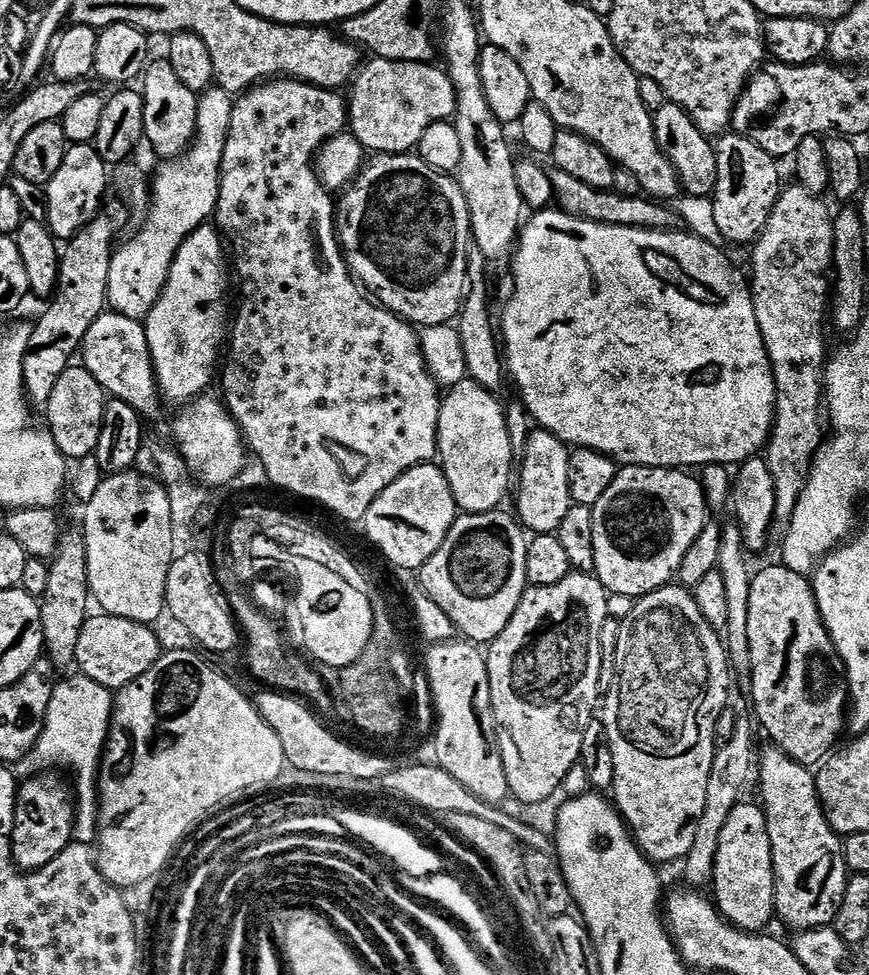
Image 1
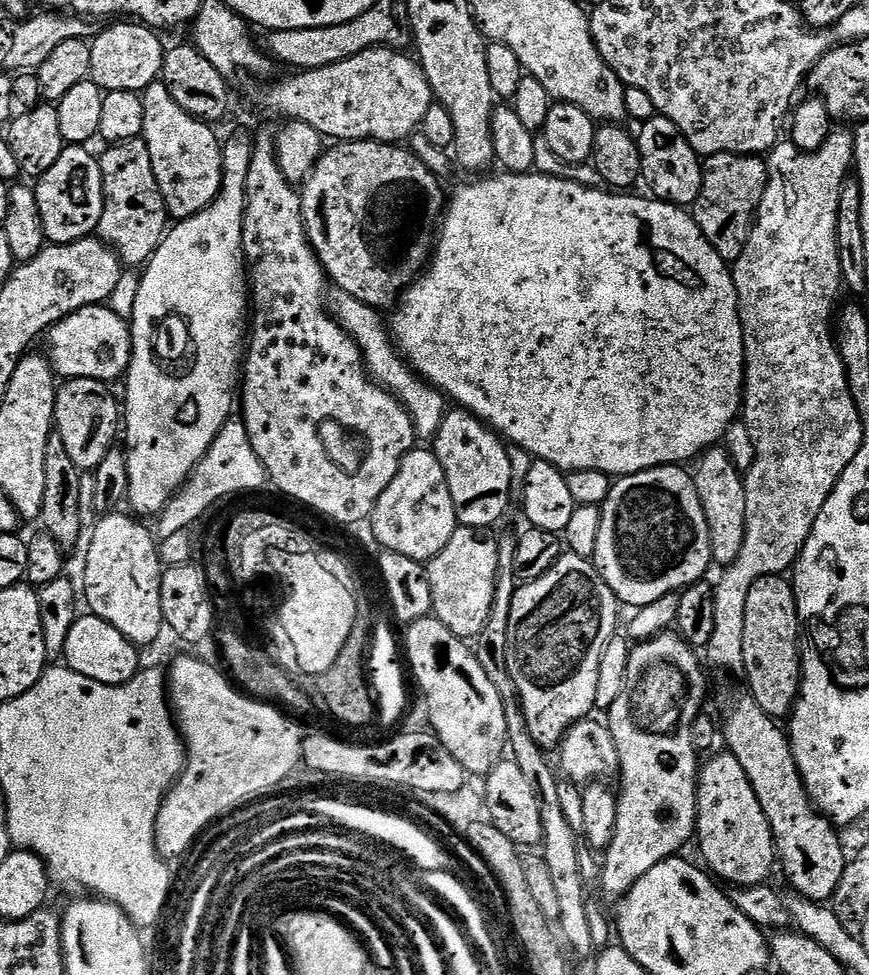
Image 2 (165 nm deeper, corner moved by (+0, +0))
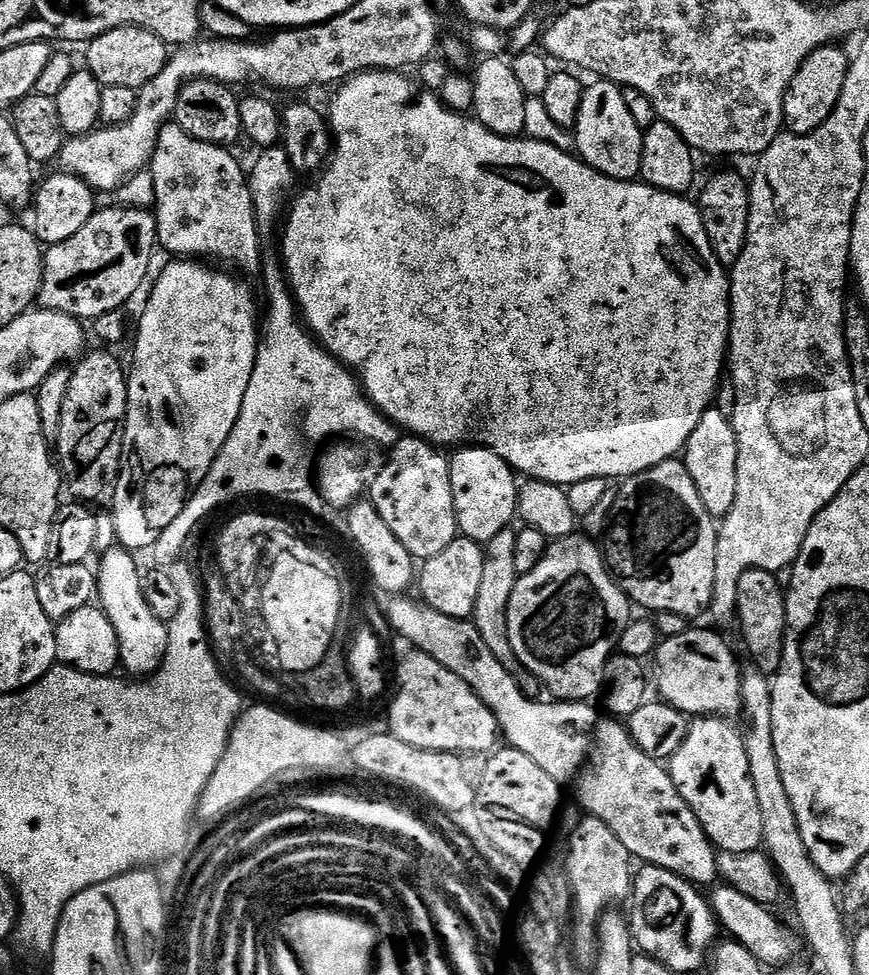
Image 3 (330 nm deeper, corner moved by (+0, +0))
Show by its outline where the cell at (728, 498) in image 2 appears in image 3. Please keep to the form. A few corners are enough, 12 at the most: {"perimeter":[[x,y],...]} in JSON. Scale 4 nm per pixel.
{"perimeter":[[713,406],[684,451],[713,519],[737,498],[737,434]]}

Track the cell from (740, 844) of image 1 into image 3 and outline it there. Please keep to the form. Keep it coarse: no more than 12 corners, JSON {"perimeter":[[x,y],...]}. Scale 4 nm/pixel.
{"perimeter":[[702,716],[672,781],[720,852],[764,842],[744,737]]}

